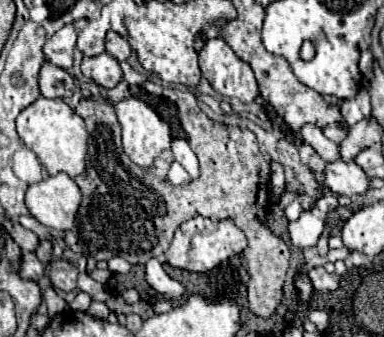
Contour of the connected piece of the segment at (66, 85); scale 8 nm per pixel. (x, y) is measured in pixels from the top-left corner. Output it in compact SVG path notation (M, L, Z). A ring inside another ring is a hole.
M51 62L43 64L41 76L39 76L39 88L45 98L67 98L73 94L73 86L75 86L75 80L67 70Z

